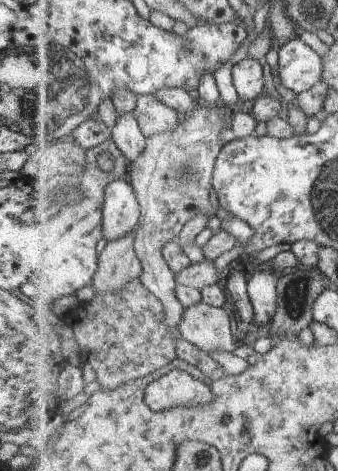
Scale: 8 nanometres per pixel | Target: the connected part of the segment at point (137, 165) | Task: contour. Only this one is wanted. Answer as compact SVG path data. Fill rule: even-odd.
M222 104L200 105L187 116L172 131L165 131L150 136L146 141L145 150L131 162L128 179L140 201L141 218L139 226L134 231L135 254L141 262L141 284L153 292L163 308L165 308L165 324L171 333L177 336L177 359L188 362L201 369L209 378L218 381L227 376L225 368L213 360L209 353L202 351L194 344L187 342L178 329L181 317L186 309L177 298L176 272L169 266L164 257L164 246L173 240L178 240L186 224L199 215L205 215L211 209L209 200L211 184L214 178L215 162L224 146L219 141L219 134L232 126L233 108Z

